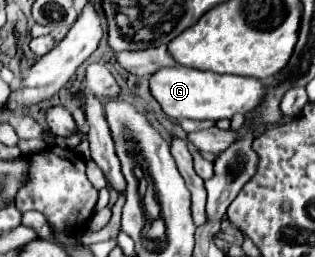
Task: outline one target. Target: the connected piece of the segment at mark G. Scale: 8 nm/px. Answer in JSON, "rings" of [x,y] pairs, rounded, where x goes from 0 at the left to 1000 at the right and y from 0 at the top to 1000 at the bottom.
{"rings":[[[571,249],[552,265],[514,265],[495,288],[483,288],[476,350],[540,459],[559,467],[610,459],[610,467],[679,467],[679,475],[705,459],[730,467],[743,444],[800,436],[838,397],[844,374],[844,327],[813,304],[641,280]]]}

